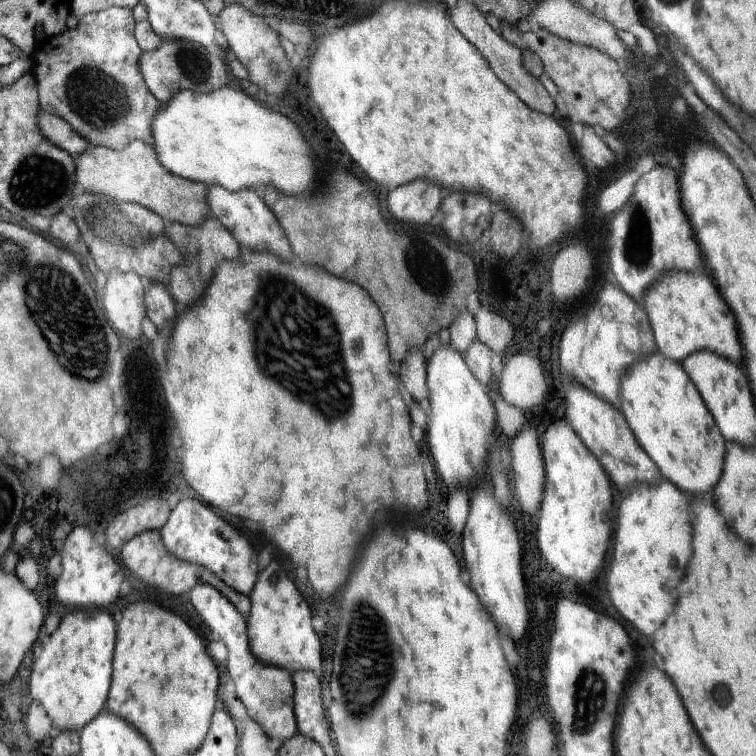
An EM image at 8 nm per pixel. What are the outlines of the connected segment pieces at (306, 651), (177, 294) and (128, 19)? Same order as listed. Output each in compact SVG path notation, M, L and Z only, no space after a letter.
M272 560L272 564L257 576L250 594L251 610L247 618L248 642L252 654L265 665L280 667L288 672L312 671L318 679L322 676L322 652L320 640L312 630L310 608L288 580L284 568Z
M211 214L200 226L189 226L180 222L173 222L166 226L166 238L176 246L182 256L182 264L170 272L169 293L173 301L189 309L200 296L206 292L208 282L214 276L214 270L222 260L238 260L239 245L232 234Z
M112 6L80 17L76 28L68 29L60 36L45 34L42 41L35 40L30 62L41 109L68 122L88 144L115 150L126 148L134 140L154 144L152 120L161 103L149 92L138 70L138 60L143 51L134 38L135 24L132 9Z

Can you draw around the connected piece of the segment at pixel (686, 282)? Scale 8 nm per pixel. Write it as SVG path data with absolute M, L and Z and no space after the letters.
M684 270L660 276L662 280L644 292L646 316L652 328L654 342L663 356L682 363L686 356L700 350L716 352L734 364L742 358L742 344L736 328L736 318L730 312L728 304L724 308L724 300L718 294L716 286L706 276L686 274Z

